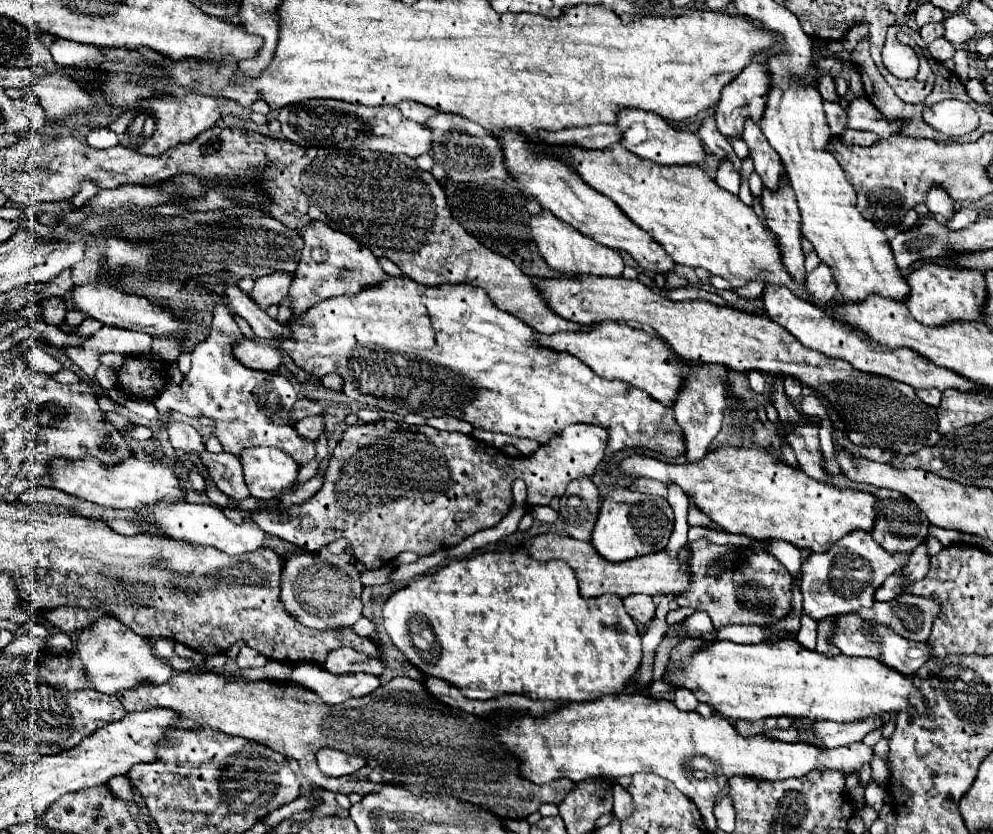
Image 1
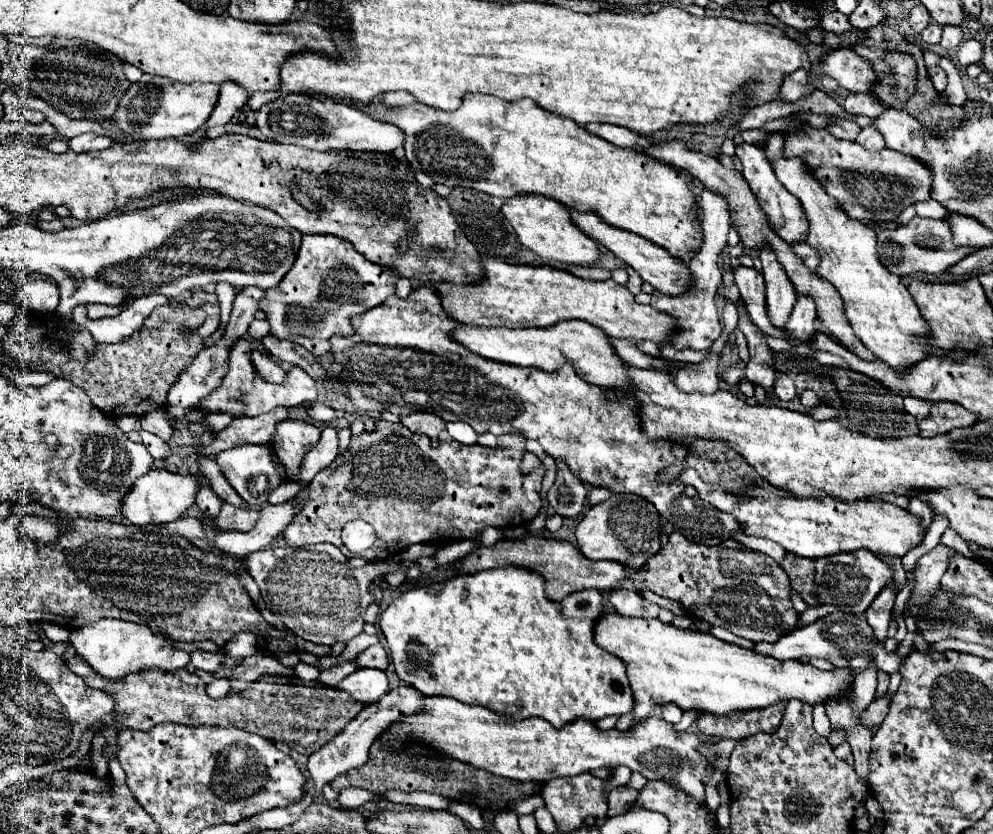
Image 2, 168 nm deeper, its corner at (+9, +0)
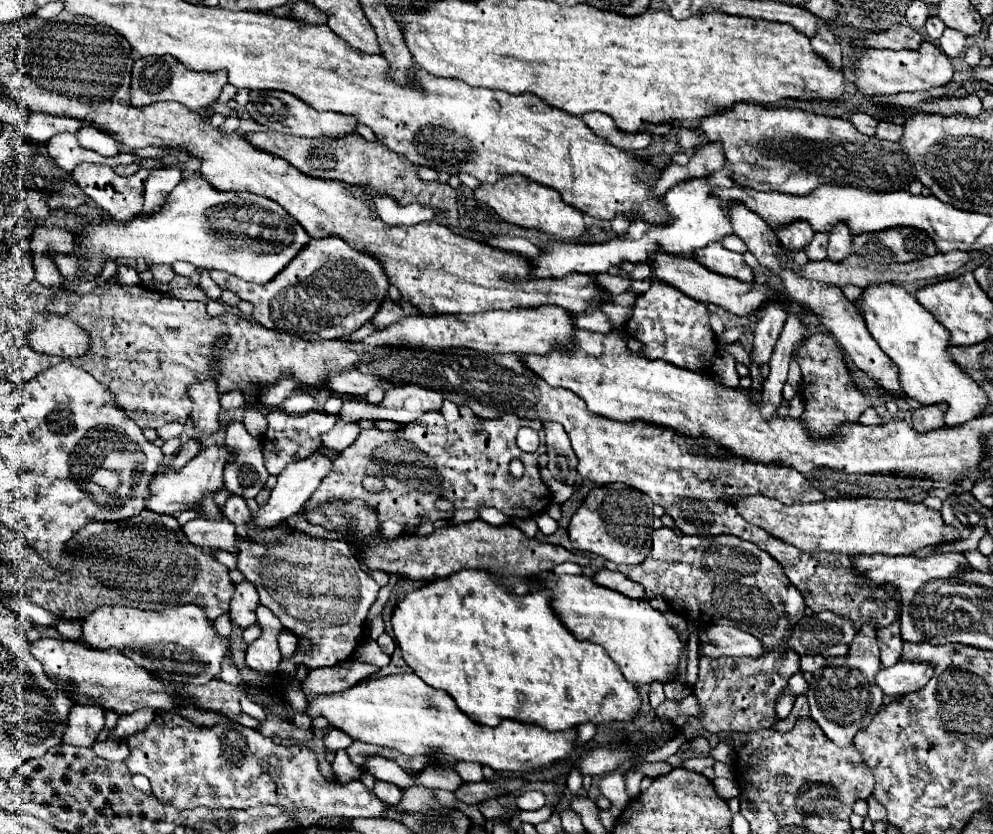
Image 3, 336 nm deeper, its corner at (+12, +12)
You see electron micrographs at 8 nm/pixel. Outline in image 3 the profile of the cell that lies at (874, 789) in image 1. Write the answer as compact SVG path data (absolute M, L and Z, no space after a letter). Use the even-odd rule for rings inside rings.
M868 620L858 630L856 638L850 644L850 652L844 658L826 658L826 666L822 672L816 672L814 680L810 682L808 702L810 702L810 716L814 722L820 724L824 734L838 746L846 748L852 746L852 740L860 728L866 728L876 710L882 704L882 692L874 684L874 674L882 668L878 656L878 640L876 640L876 622Z

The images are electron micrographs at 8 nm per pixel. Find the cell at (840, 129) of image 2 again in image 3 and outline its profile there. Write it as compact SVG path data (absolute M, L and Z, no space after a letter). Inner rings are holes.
M862 110L852 112L852 114L850 114L850 122L852 122L852 126L856 126L858 132L862 132L862 134L866 134L866 136L874 136L876 124L878 124L874 116L870 116L870 114L862 112Z

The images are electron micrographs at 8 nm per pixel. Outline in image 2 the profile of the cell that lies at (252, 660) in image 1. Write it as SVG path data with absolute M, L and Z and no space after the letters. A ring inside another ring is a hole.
M235 632L235 636L225 646L227 654L235 660L243 660L247 656L253 656L257 652L257 638L253 632Z

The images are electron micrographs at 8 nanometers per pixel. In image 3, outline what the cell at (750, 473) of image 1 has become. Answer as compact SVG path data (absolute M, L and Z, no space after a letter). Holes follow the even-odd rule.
M764 494L746 498L732 498L740 516L750 524L756 524L772 536L806 552L840 552L840 554L912 554L924 546L958 540L958 530L944 524L938 510L930 510L924 504L908 500L876 500L876 498L840 498L820 500L792 506Z

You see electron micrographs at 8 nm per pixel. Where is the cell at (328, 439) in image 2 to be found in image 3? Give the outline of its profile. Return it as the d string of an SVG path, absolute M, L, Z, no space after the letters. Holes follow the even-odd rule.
M340 418L336 420L334 428L322 436L322 446L326 448L334 448L334 450L346 450L350 444L354 444L354 440L358 438L360 428L356 424L346 424Z

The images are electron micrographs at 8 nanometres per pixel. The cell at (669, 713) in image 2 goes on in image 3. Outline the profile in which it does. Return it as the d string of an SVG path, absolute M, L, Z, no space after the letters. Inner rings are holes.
M652 684L650 686L650 706L652 708L658 708L662 702L666 700L666 696L664 696L664 692L662 692L662 684Z

